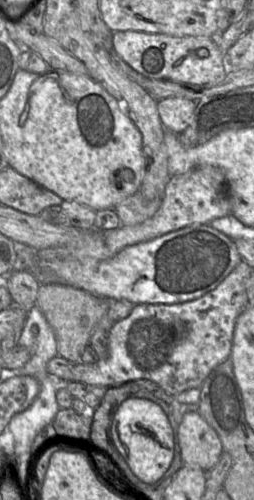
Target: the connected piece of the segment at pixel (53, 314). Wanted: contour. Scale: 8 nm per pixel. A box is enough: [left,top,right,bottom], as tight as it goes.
[36,285,116,363]

